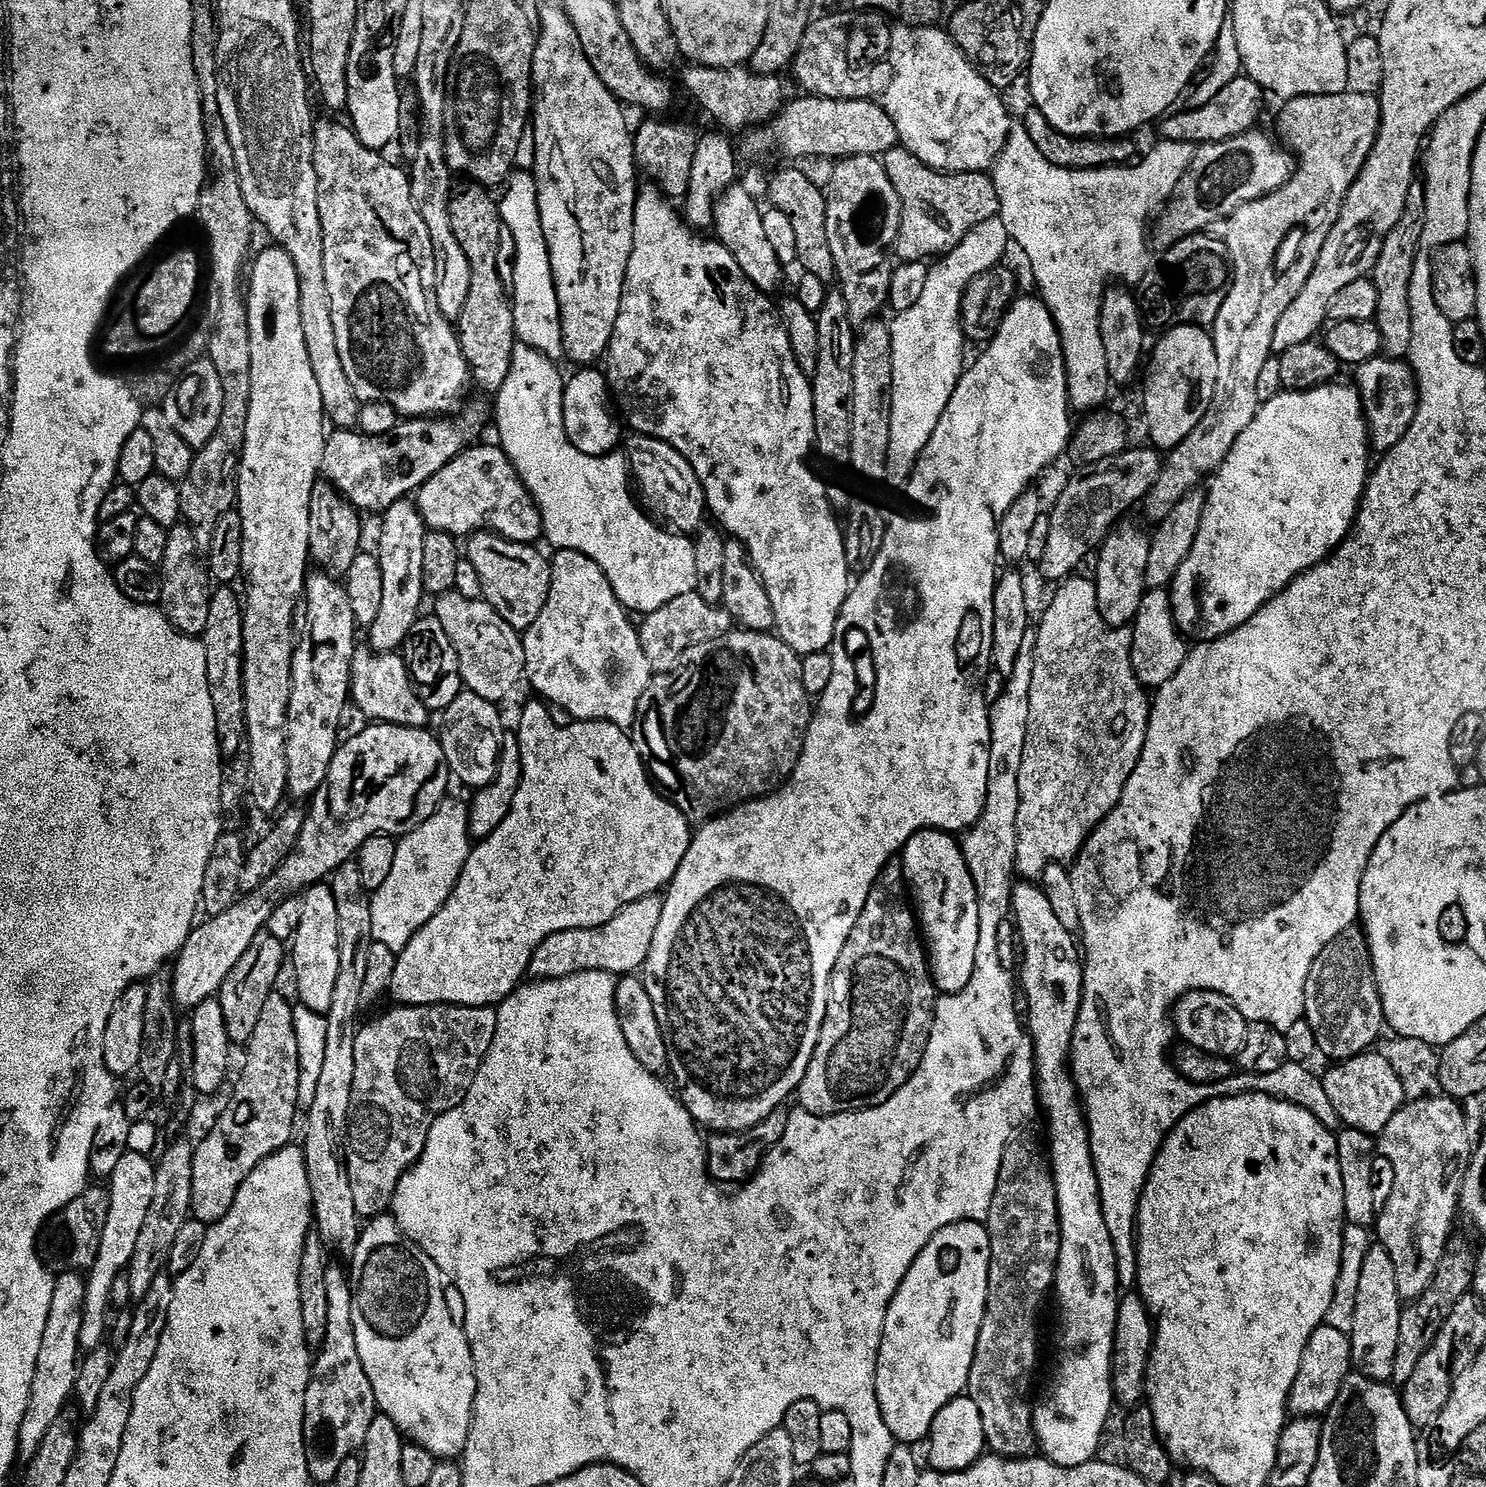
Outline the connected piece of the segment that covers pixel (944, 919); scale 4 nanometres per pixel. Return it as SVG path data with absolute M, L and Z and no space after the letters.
M926 828L906 842L902 859L904 879L910 889L936 991L940 994L960 992L974 975L980 929L978 894L966 866L964 849L955 835L941 832L939 828Z

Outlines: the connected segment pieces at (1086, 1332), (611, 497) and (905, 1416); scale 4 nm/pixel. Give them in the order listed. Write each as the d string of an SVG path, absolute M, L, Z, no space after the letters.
M1020 882L1012 889L1010 912L1014 917L1019 943L1022 945L1022 967L1018 972L1018 984L1022 996L1028 999L1026 1027L1036 1051L1036 1086L1038 1104L1048 1115L1048 1140L1052 1176L1056 1180L1056 1193L1060 1207L1060 1257L1056 1267L1054 1300L1060 1303L1060 1361L1056 1364L1056 1377L1052 1380L1052 1393L1035 1405L1032 1421L1036 1427L1036 1442L1039 1451L1058 1466L1073 1468L1097 1459L1100 1439L1112 1412L1112 1351L1118 1322L1118 1306L1122 1289L1118 1282L1116 1255L1112 1235L1106 1226L1106 1218L1100 1201L1098 1174L1092 1157L1091 1134L1086 1119L1086 1109L1080 1099L1080 1089L1072 1075L1070 1057L1072 1039L1078 1026L1080 1007L1084 998L1084 965L1077 937L1054 915L1050 898L1036 882Z
M517 343L512 361L510 362L510 374L506 374L506 382L502 382L500 391L495 393L496 412L494 408L494 424L496 420L496 428L500 431L499 447L504 449L505 454L510 458L512 465L518 470L518 474L522 478L522 482L526 486L526 490L534 498L534 502L540 511L540 517L544 523L543 539L549 540L553 544L553 549L574 550L586 554L586 558L590 558L594 562L598 562L598 566L602 566L602 570L606 574L606 578L610 582L610 586L614 590L614 594L624 605L629 613L647 614L658 610L662 606L666 606L666 602L674 602L674 598L682 598L682 594L690 594L696 590L696 571L694 570L694 543L687 535L677 534L675 531L667 530L663 532L654 521L648 520L649 513L636 505L636 500L632 497L632 492L628 489L628 480L630 484L630 469L628 467L627 455L621 454L619 451L609 452L606 456L587 456L582 454L582 450L578 450L568 440L566 434L566 426L564 425L564 385L565 377L560 377L557 361L551 360L548 356L543 356L538 350L534 350L528 344Z
M963 1220L938 1230L938 1234L926 1242L922 1254L914 1258L914 1266L910 1266L906 1278L902 1278L902 1286L898 1286L898 1294L894 1294L886 1314L876 1371L878 1402L893 1441L909 1446L916 1446L919 1440L921 1443L932 1428L934 1418L938 1418L938 1410L967 1389L970 1366L976 1357L978 1330L982 1330L982 1318L986 1314L991 1261L987 1227L974 1220Z

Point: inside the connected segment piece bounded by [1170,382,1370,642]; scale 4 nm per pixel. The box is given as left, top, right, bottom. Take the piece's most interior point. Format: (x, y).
(1287, 495)

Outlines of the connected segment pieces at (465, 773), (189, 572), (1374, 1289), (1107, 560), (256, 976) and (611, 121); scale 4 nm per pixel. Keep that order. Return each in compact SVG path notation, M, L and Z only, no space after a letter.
M461 690L458 698L450 702L450 706L444 709L442 719L444 719L444 729L439 729L438 735L440 744L444 747L444 763L448 765L449 773L456 776L471 790L485 788L489 782L496 776L496 769L500 767L500 754L502 751L502 737L506 729L500 721L500 708L495 703L487 701L486 698L480 698L478 694Z
M183 522L169 531L162 575L164 581L162 582L162 598L159 607L162 609L164 617L183 636L203 637L206 630L206 618L210 618L208 604L212 601L214 584L208 575L205 561L196 547L196 536L191 528Z
M1373 1243L1362 1262L1362 1278L1358 1281L1358 1306L1354 1310L1354 1326L1350 1333L1355 1371L1372 1380L1392 1380L1396 1355L1400 1349L1401 1311L1402 1301L1398 1278L1394 1274L1394 1262L1390 1262L1390 1254L1380 1243Z
M1120 522L1113 527L1103 544L1098 549L1098 557L1100 561L1096 564L1096 576L1094 575L1094 583L1096 585L1096 593L1098 594L1098 610L1102 614L1104 621L1111 628L1126 628L1131 625L1138 614L1138 606L1142 606L1142 598L1148 588L1146 582L1146 562L1150 559L1150 546L1152 541L1149 533L1143 532L1136 524L1124 524L1128 522Z
M266 930L257 934L254 942L250 942L250 950L238 958L238 966L230 970L226 982L220 987L218 999L225 1014L226 1031L233 1045L247 1046L258 1027L258 1017L262 1014L262 1006L266 1006L266 998L277 991L276 979L280 971L286 968L285 941L274 938Z
M559 3L544 4L540 9L539 32L536 38L536 49L534 50L534 62L532 63L532 82L534 85L534 111L530 116L530 133L536 139L536 164L534 175L538 186L538 210L542 218L542 234L546 238L546 246L550 254L550 266L554 286L558 294L558 306L560 307L560 321L562 322L562 342L564 343L564 356L572 359L576 366L592 366L605 359L608 347L614 334L614 322L618 322L618 310L624 293L624 279L632 253L634 242L634 210L636 209L636 176L638 177L638 165L636 163L636 145L634 143L634 132L628 129L628 120L624 117L625 109L616 96L598 78L594 66L586 58L582 48L582 42L578 36L578 30L570 22Z

